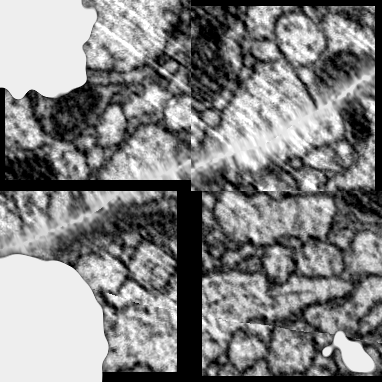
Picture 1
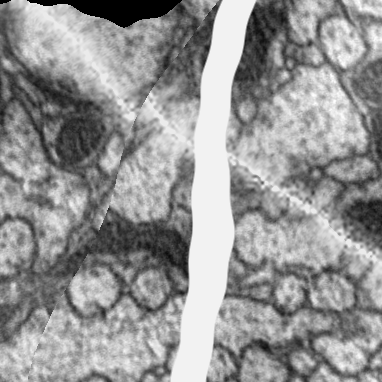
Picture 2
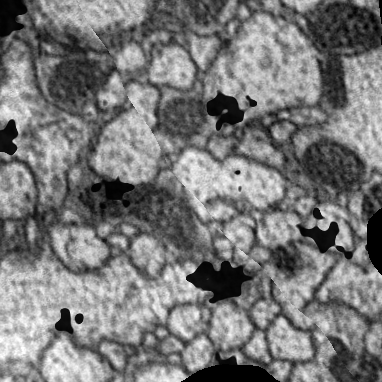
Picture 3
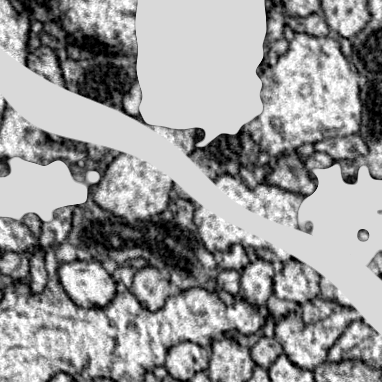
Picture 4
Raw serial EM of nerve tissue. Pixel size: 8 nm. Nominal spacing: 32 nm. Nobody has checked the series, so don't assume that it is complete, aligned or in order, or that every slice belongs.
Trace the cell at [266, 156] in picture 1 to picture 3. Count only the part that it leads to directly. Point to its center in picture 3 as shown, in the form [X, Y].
[270, 66]

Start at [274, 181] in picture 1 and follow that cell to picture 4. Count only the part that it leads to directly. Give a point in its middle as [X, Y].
[291, 174]

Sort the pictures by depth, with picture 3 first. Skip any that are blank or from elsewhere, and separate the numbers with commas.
3, 4, 2, 1

